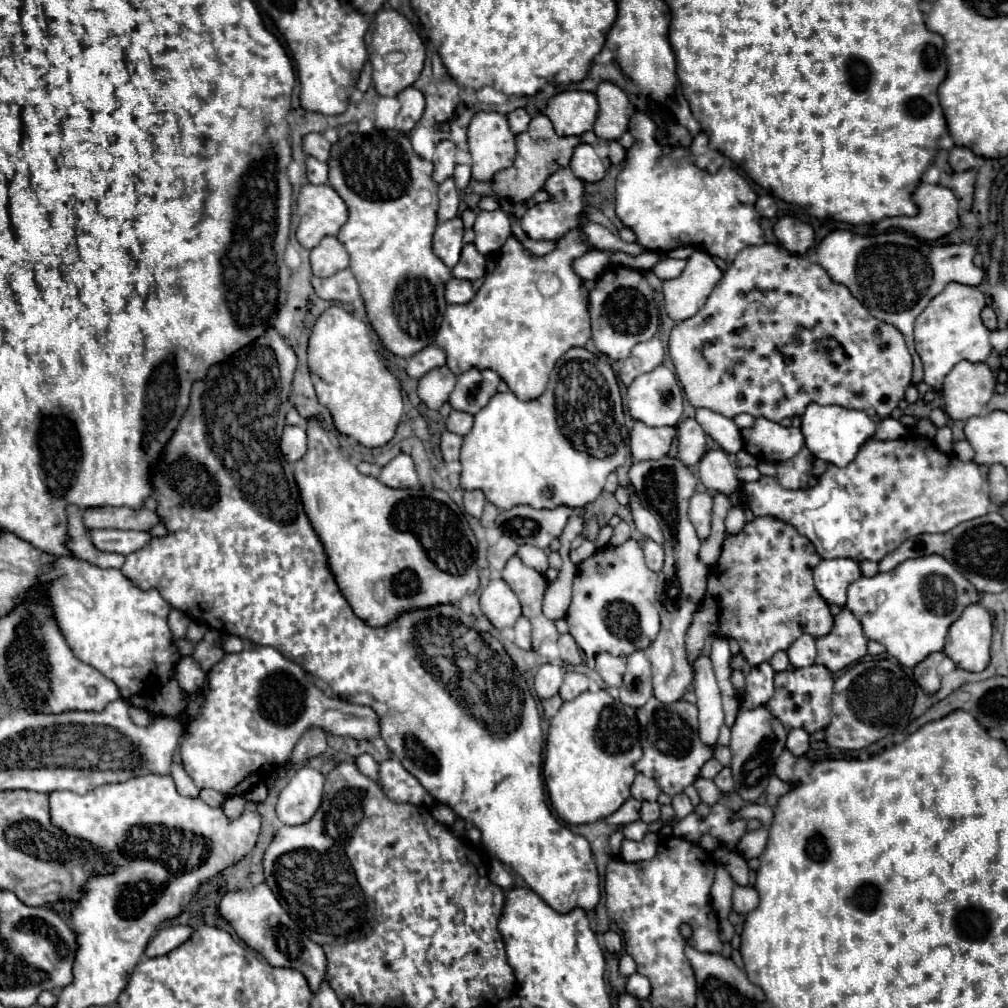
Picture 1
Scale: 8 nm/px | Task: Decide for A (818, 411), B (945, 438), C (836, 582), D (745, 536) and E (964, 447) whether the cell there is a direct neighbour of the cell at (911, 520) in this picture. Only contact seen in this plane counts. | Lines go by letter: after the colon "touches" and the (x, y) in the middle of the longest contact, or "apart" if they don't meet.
A: touches (853, 460)
B: touches (940, 449)
C: touches (841, 557)
D: touches (797, 531)
E: touches (960, 460)

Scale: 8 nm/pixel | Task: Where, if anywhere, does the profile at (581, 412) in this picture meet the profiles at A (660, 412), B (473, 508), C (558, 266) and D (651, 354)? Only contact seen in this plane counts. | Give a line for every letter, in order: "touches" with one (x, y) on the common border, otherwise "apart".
A: touches (624, 406)
B: touches (480, 490)
C: touches (548, 378)
D: touches (617, 378)

